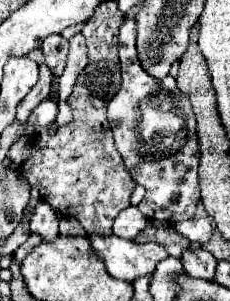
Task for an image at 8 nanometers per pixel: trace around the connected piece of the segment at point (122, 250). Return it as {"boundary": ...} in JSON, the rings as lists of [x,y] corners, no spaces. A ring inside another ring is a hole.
{"boundary":[[[89,235],[89,241],[93,255],[105,263],[107,273],[129,283],[133,283],[137,277],[153,275],[157,263],[167,257],[167,251],[155,243],[139,245],[115,235]]]}

